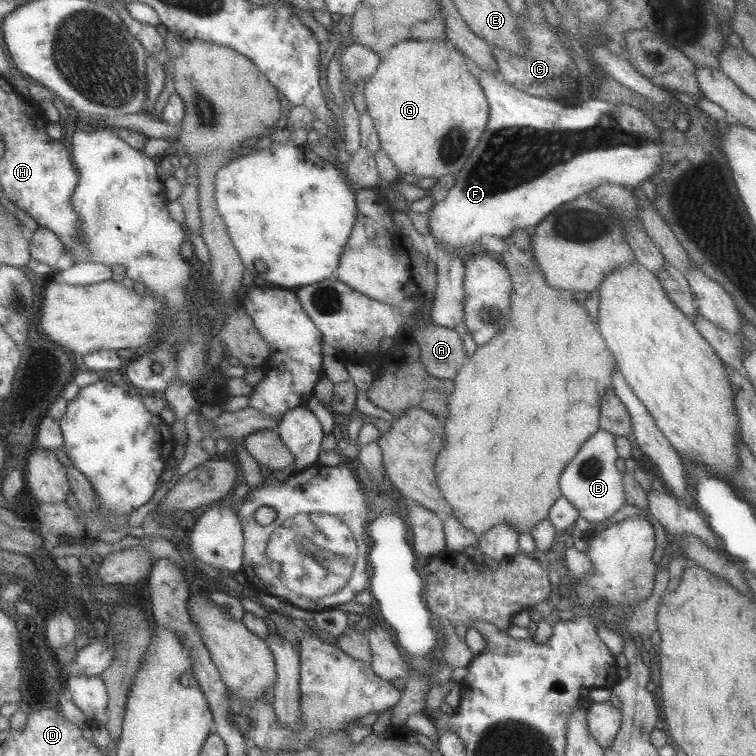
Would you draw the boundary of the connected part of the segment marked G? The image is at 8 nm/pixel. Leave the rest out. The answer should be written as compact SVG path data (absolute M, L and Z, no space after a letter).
M405 39L395 43L389 54L383 58L381 67L377 70L377 73L365 82L364 95L369 113L374 118L375 125L377 125L382 148L394 164L395 173L398 176L415 174L415 176L421 176L423 178L437 179L441 178L441 176L447 176L447 174L456 173L463 166L465 160L470 157L471 151L478 144L481 138L481 132L483 132L483 128L487 124L487 112L489 112L487 99L485 99L485 95L483 95L483 91L481 91L481 87L477 83L476 76L471 72L471 65L459 50L447 49L445 47L445 40L424 41Z

